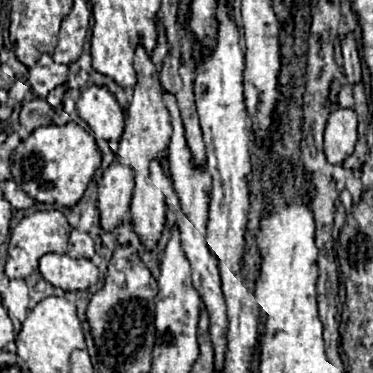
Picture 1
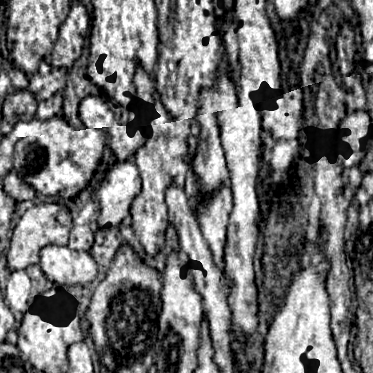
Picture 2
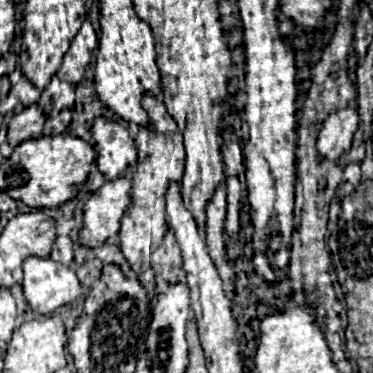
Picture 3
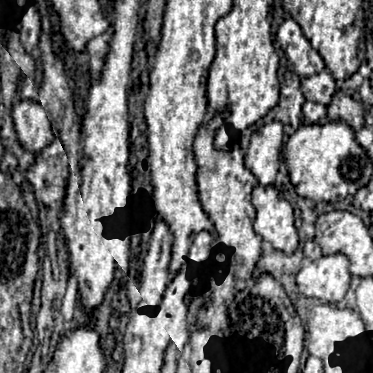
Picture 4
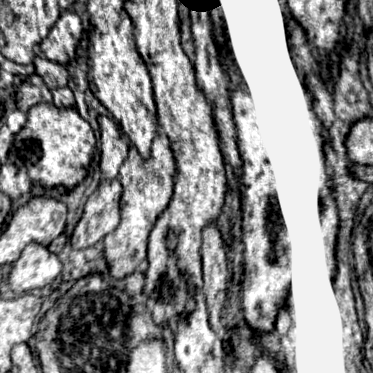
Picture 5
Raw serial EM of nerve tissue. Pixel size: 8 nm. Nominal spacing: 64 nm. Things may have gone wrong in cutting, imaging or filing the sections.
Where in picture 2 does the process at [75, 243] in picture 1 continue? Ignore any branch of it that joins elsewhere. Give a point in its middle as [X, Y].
[82, 239]

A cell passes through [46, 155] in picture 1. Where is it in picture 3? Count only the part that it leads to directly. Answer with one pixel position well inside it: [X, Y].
[43, 173]

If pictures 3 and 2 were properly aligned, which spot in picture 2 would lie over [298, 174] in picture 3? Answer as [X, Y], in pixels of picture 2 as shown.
[312, 179]

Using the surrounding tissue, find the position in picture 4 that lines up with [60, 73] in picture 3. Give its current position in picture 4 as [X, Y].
[318, 67]

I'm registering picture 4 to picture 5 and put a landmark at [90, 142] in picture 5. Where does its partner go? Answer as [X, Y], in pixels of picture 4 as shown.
[289, 156]

